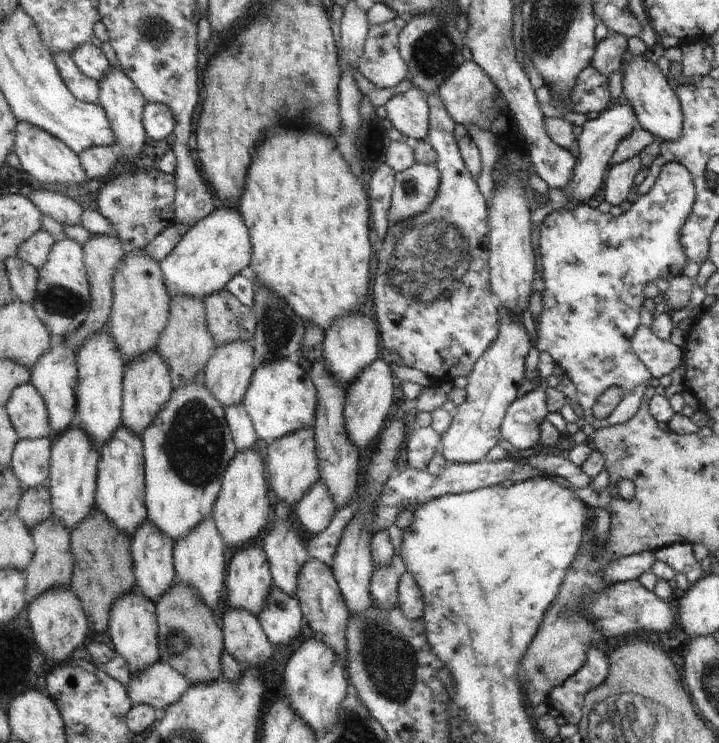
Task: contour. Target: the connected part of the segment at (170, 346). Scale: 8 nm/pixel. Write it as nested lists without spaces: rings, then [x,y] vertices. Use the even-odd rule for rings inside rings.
[[[177,293],[172,297],[170,317],[156,348],[170,364],[175,389],[195,380],[195,376],[201,370],[205,372],[217,345],[208,327],[208,314],[204,301],[197,297],[187,296],[185,293]]]

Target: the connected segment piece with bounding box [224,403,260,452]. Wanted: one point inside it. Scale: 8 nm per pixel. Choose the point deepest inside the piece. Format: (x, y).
(244, 433)

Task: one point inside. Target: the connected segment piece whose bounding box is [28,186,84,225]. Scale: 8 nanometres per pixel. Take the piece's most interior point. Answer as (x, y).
(58, 206)

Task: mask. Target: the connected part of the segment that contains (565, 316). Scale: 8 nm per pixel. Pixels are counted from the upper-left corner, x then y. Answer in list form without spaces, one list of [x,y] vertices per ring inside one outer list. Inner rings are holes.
[[[665,163],[649,192],[632,202],[629,209],[618,217],[609,215],[604,208],[578,204],[568,211],[550,212],[541,221],[538,248],[543,290],[540,292],[541,312],[534,322],[535,348],[547,352],[554,364],[563,368],[565,376],[575,386],[573,400],[581,407],[583,420],[594,429],[626,423],[639,408],[643,390],[652,378],[630,347],[630,338],[640,325],[639,310],[644,300],[642,290],[647,282],[654,282],[657,278],[669,280],[682,274],[681,269],[687,260],[678,243],[678,232],[689,216],[694,200],[694,186],[687,169],[679,163]],[[609,386],[619,386],[623,398],[606,418],[595,419],[591,406]]]

